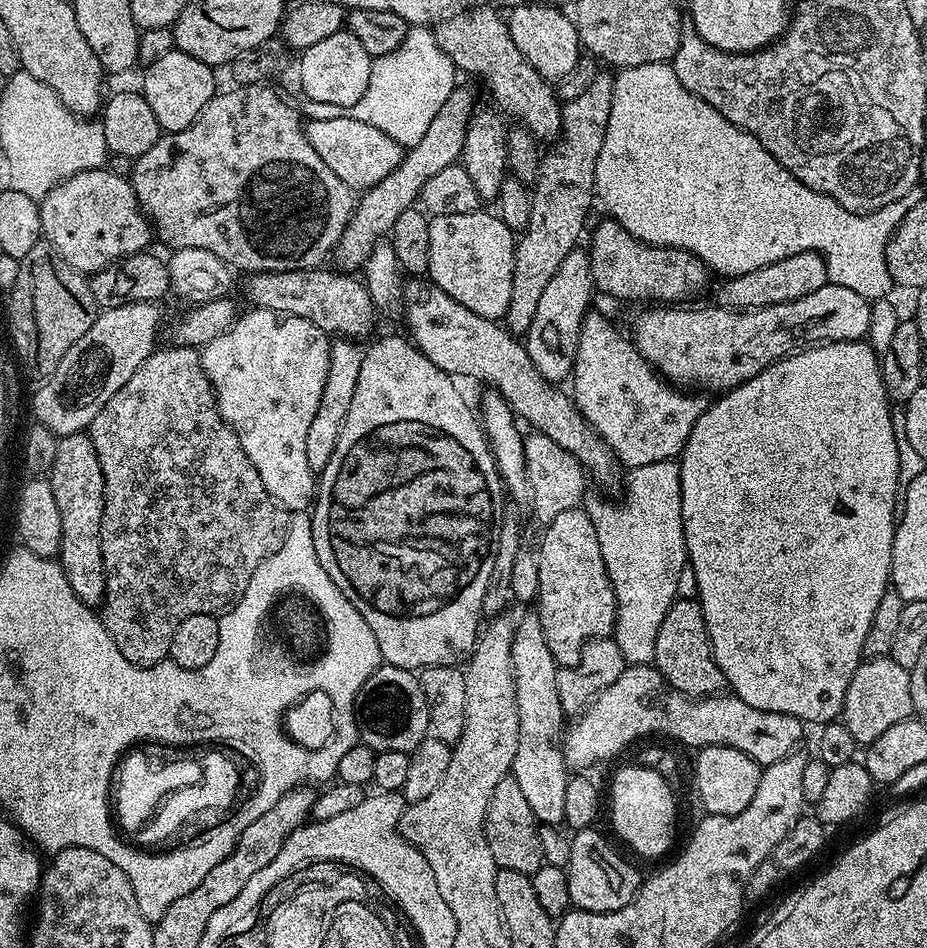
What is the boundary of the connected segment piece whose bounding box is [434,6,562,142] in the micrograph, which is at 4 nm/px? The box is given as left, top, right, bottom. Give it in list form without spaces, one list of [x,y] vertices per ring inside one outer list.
[[[477,6],[467,14],[444,17],[435,25],[434,31],[442,54],[446,54],[461,73],[473,72],[481,76],[489,94],[496,99],[495,107],[505,117],[513,116],[520,123],[517,125],[535,136],[537,141],[552,142],[559,137],[561,101],[553,85],[538,74],[538,70],[526,62],[522,50],[514,46],[505,17],[500,17],[492,8]]]

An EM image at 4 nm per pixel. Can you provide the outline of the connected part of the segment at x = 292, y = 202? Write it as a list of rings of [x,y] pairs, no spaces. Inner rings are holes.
[[[241,84],[239,86],[232,86],[229,92],[217,91],[213,95],[212,100],[207,104],[207,106],[202,110],[202,114],[196,116],[195,122],[193,124],[188,124],[186,130],[181,132],[170,132],[161,135],[158,142],[154,142],[154,146],[150,146],[150,150],[146,150],[146,154],[135,157],[132,173],[130,179],[132,181],[132,189],[136,195],[136,201],[139,202],[140,208],[144,211],[144,215],[148,217],[155,235],[158,240],[161,240],[164,244],[169,244],[169,249],[175,250],[177,248],[193,248],[194,250],[210,250],[210,254],[218,254],[218,258],[222,258],[222,262],[226,262],[229,268],[233,270],[239,270],[241,268],[244,274],[251,274],[254,272],[285,272],[286,270],[294,270],[295,268],[318,268],[325,263],[324,260],[333,255],[338,238],[342,238],[342,230],[346,230],[348,225],[348,220],[352,216],[352,209],[354,207],[354,192],[346,186],[346,182],[342,182],[342,178],[338,178],[334,174],[334,170],[330,170],[330,166],[326,166],[326,162],[322,162],[322,158],[318,158],[318,150],[314,150],[314,146],[310,146],[310,142],[306,138],[304,133],[305,121],[302,119],[301,113],[291,108],[278,93],[272,89],[272,86],[268,84]]]

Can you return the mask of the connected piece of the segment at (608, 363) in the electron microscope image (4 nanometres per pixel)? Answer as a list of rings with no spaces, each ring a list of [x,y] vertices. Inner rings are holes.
[[[590,310],[584,316],[582,330],[578,338],[576,361],[570,377],[570,395],[576,401],[582,418],[606,442],[613,456],[625,469],[638,466],[650,466],[650,462],[666,462],[676,460],[684,451],[690,438],[690,430],[694,430],[694,422],[702,418],[708,409],[709,397],[704,394],[689,394],[677,385],[669,384],[659,372],[642,358],[642,354],[627,335],[624,336],[597,310]]]

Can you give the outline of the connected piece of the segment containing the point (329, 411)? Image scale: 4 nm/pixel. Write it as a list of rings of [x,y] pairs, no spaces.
[[[336,338],[331,341],[330,370],[326,370],[326,386],[322,386],[322,402],[318,402],[314,422],[310,422],[310,431],[306,433],[306,462],[310,462],[312,472],[317,474],[323,472],[326,462],[330,462],[330,454],[334,454],[334,446],[338,446],[346,414],[350,414],[350,401],[354,398],[354,389],[358,386],[358,374],[362,371],[365,351],[363,343],[353,342],[348,338]]]

